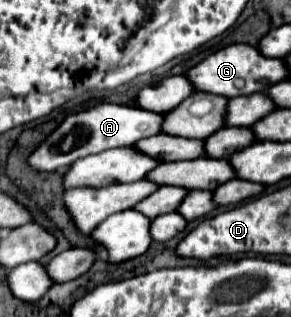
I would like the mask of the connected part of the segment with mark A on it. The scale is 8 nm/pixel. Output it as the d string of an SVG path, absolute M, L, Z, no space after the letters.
M100 104L84 112L66 116L64 122L28 156L28 166L34 172L56 172L56 170L62 172L72 162L88 154L98 154L110 148L132 146L142 138L160 134L160 124L162 124L162 114L140 108L118 106L118 104Z

